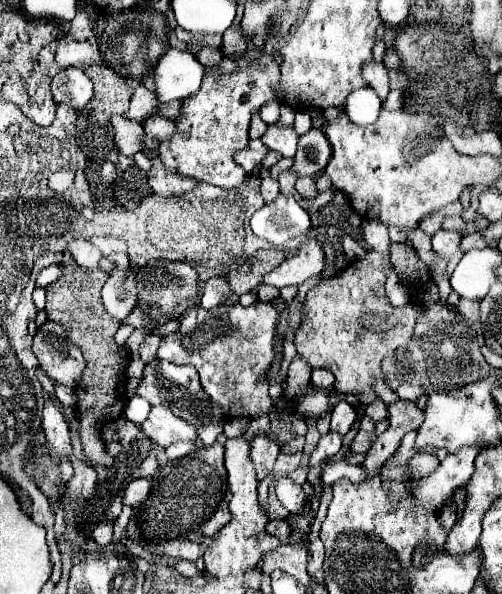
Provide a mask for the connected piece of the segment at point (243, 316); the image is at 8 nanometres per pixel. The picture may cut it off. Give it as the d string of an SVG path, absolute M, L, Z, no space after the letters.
M255 302L249 308L237 304L203 310L195 306L181 314L179 332L161 338L157 360L195 366L205 394L221 406L225 418L259 418L269 414L273 406L263 376L275 358L273 336L277 320L279 312L265 302Z

